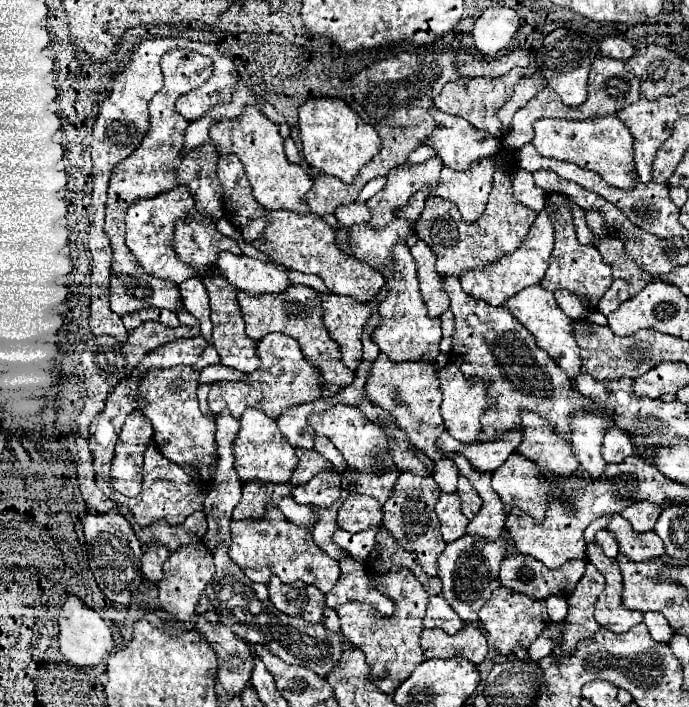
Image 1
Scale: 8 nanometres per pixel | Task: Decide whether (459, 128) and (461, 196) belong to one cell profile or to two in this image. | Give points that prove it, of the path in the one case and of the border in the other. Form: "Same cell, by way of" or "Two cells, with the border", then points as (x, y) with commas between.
Two cells, with the border (443, 165), (446, 165), (448, 168), (453, 168), (454, 170), (468, 171), (471, 168), (472, 162), (479, 160), (481, 157), (491, 156), (502, 152)

